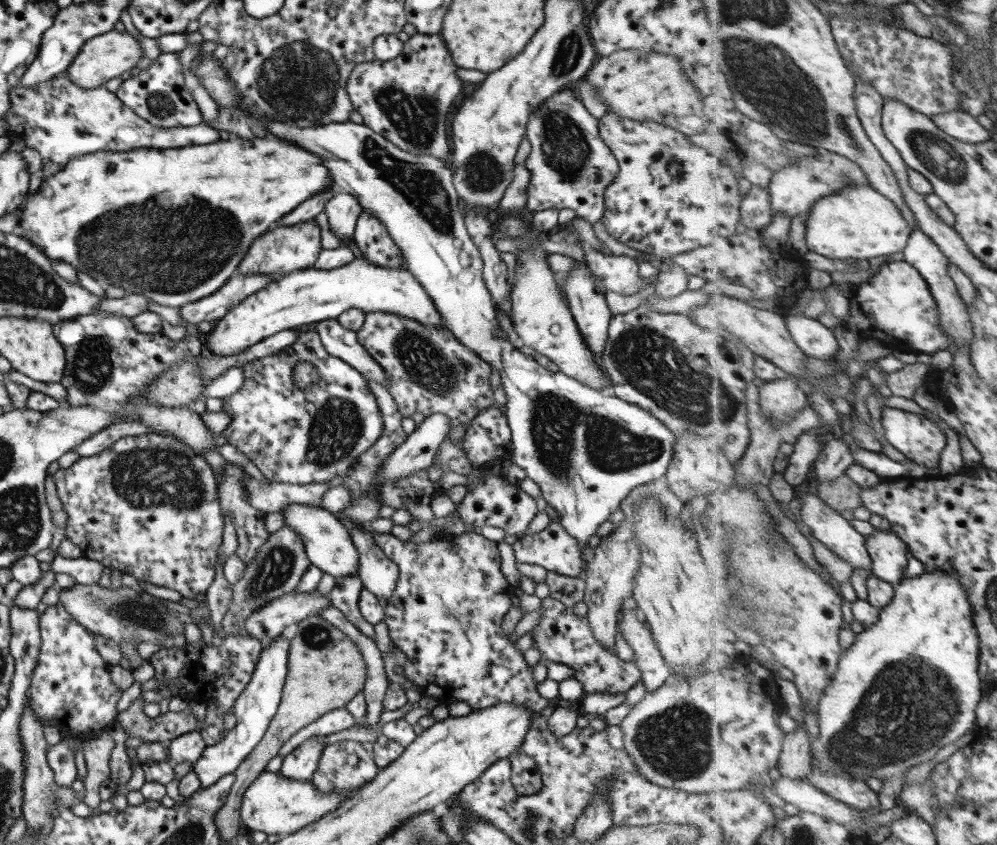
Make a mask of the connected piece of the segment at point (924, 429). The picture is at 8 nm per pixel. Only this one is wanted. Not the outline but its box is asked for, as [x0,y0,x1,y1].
[882,407,948,467]

